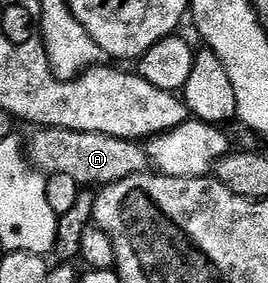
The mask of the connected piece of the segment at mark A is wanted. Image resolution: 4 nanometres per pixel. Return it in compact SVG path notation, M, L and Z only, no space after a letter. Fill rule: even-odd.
M43 127L32 133L32 137L26 141L26 155L33 168L48 175L69 175L82 187L110 185L135 173L145 172L150 163L147 150L139 142L118 139L116 136Z

